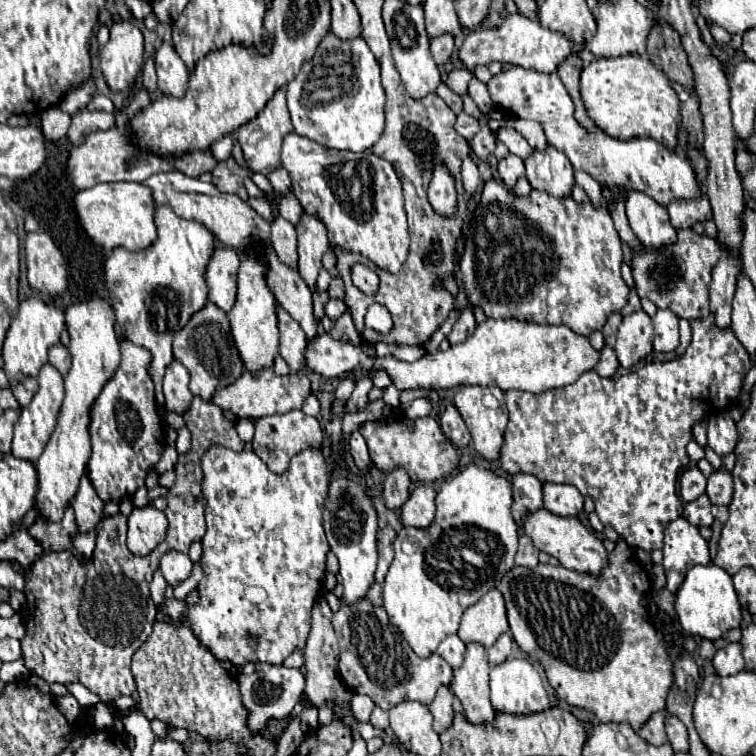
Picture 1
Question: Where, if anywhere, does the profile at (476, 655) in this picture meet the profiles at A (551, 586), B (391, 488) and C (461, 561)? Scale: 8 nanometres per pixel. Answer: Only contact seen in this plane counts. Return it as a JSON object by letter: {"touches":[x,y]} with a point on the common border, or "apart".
{"A":"apart","B":"apart","C":"apart"}

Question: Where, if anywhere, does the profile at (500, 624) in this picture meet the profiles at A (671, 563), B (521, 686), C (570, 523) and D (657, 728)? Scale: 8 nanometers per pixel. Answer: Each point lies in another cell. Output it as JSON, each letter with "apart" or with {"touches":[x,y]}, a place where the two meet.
{"A":"apart","B":"apart","C":"apart","D":"apart"}

